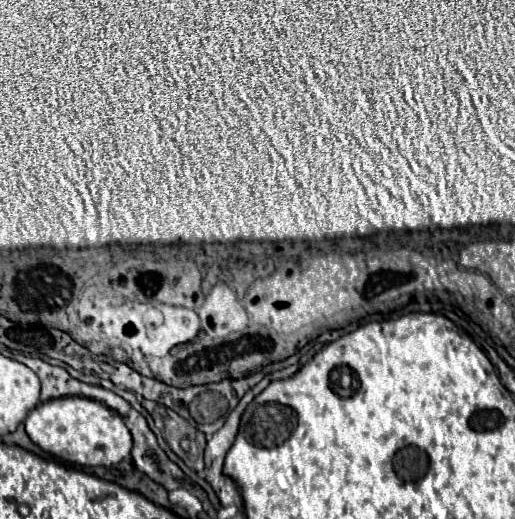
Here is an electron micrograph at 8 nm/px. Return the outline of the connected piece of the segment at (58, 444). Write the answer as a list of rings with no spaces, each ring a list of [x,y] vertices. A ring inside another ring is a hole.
[[[64,396],[38,404],[26,418],[26,434],[44,452],[80,466],[112,466],[132,450],[132,434],[106,404],[84,396]]]

